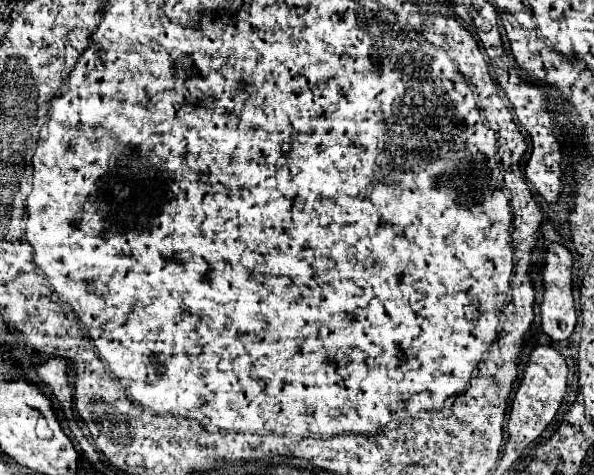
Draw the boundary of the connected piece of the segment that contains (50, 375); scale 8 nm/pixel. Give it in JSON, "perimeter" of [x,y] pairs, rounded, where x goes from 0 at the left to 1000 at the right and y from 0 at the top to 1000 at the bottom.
{"perimeter":[[[81,756],[61,768],[61,785],[74,811],[88,819],[88,832],[101,844],[104,865],[118,869],[121,853],[121,815],[114,806],[114,768],[108,756]]]}

